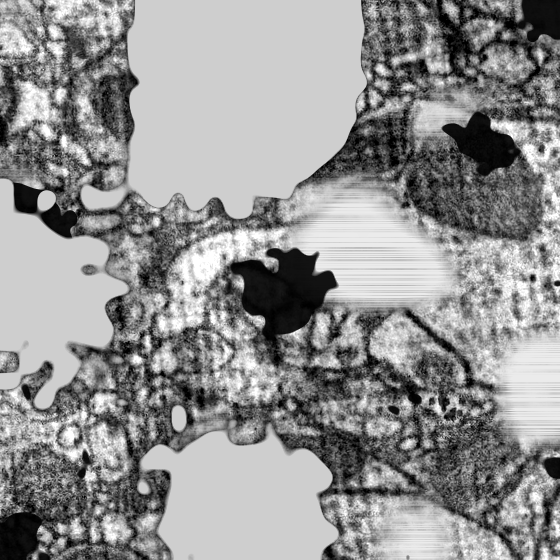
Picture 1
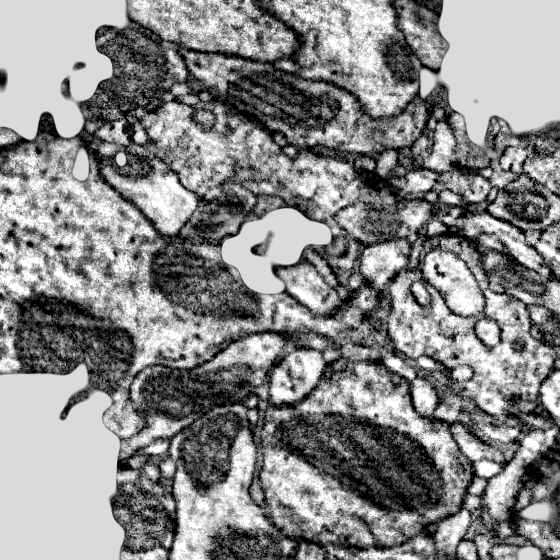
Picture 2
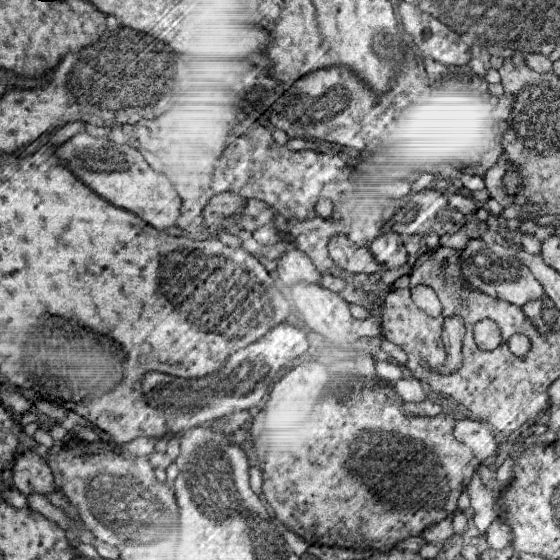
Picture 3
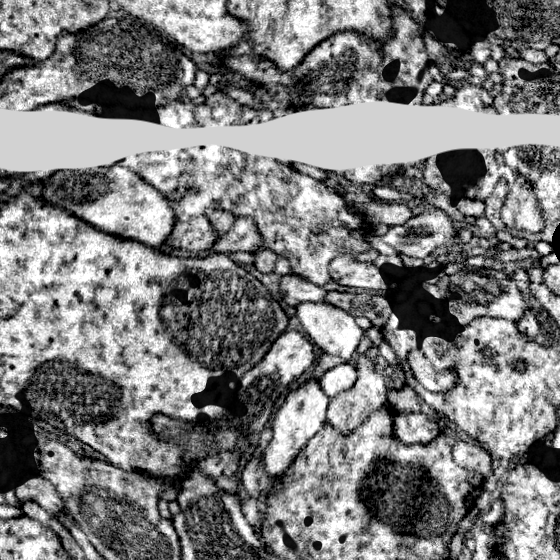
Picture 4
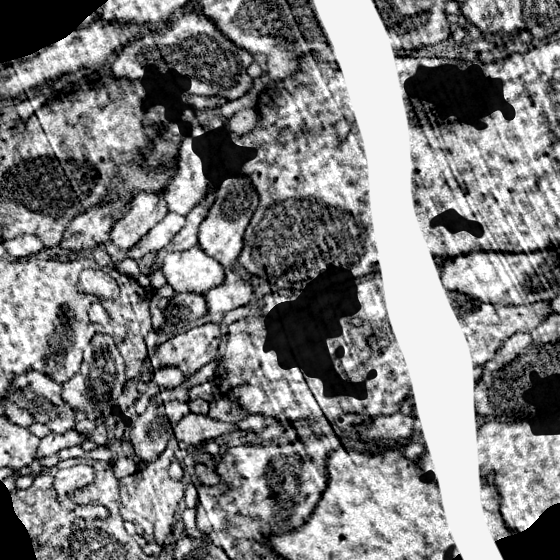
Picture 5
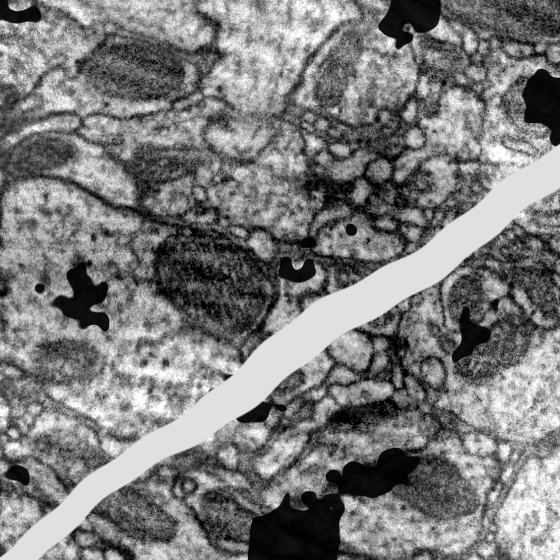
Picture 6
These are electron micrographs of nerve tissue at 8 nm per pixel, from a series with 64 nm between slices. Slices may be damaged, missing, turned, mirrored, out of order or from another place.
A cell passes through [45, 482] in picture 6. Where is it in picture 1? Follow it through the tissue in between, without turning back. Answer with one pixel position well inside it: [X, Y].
[510, 63]

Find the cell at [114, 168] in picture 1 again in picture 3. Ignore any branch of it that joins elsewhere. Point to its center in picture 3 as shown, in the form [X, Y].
[411, 389]

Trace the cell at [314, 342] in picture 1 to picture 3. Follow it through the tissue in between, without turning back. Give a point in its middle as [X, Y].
[266, 236]

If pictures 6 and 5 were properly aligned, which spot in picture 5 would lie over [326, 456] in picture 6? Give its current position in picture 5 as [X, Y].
[153, 160]

